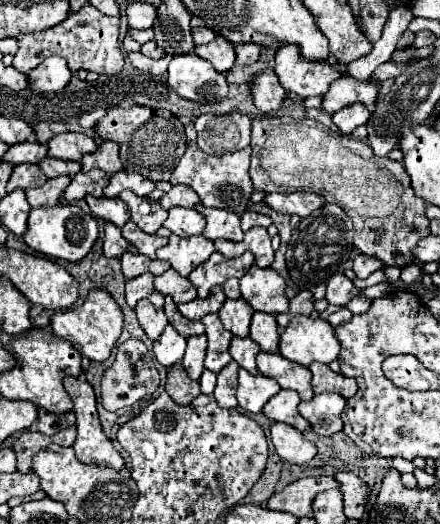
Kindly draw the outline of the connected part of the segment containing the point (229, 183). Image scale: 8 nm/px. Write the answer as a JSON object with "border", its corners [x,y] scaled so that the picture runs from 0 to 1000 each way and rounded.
{"border":[[[427,271],[427,282],[423,282],[409,313],[391,324],[386,351],[391,355],[400,355],[400,351],[432,355],[455,374],[455,385],[473,397],[505,397],[505,401],[523,401],[523,405],[550,412],[559,405],[559,393],[577,366],[573,344],[564,336],[568,294],[573,294],[573,282],[559,279],[550,286],[518,290],[505,298],[477,298],[477,294],[459,290],[445,271]]]}

